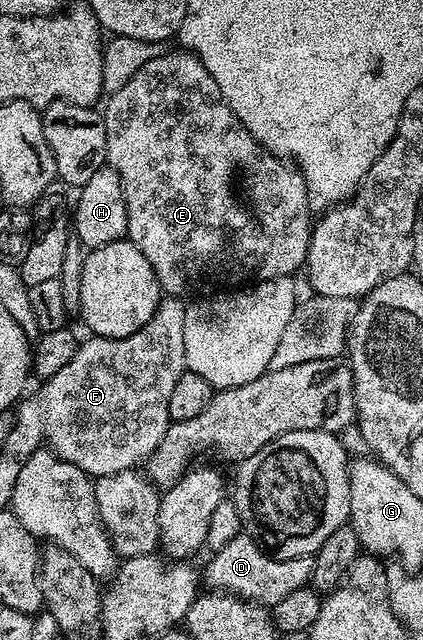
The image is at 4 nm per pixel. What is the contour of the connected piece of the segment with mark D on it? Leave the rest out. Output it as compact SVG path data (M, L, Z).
M241 534L226 542L222 550L212 552L212 561L208 569L203 569L202 576L207 587L212 590L231 592L233 596L241 596L253 604L271 606L282 602L293 590L309 587L314 570L312 556L299 556L293 560L277 560L268 555L251 536Z

